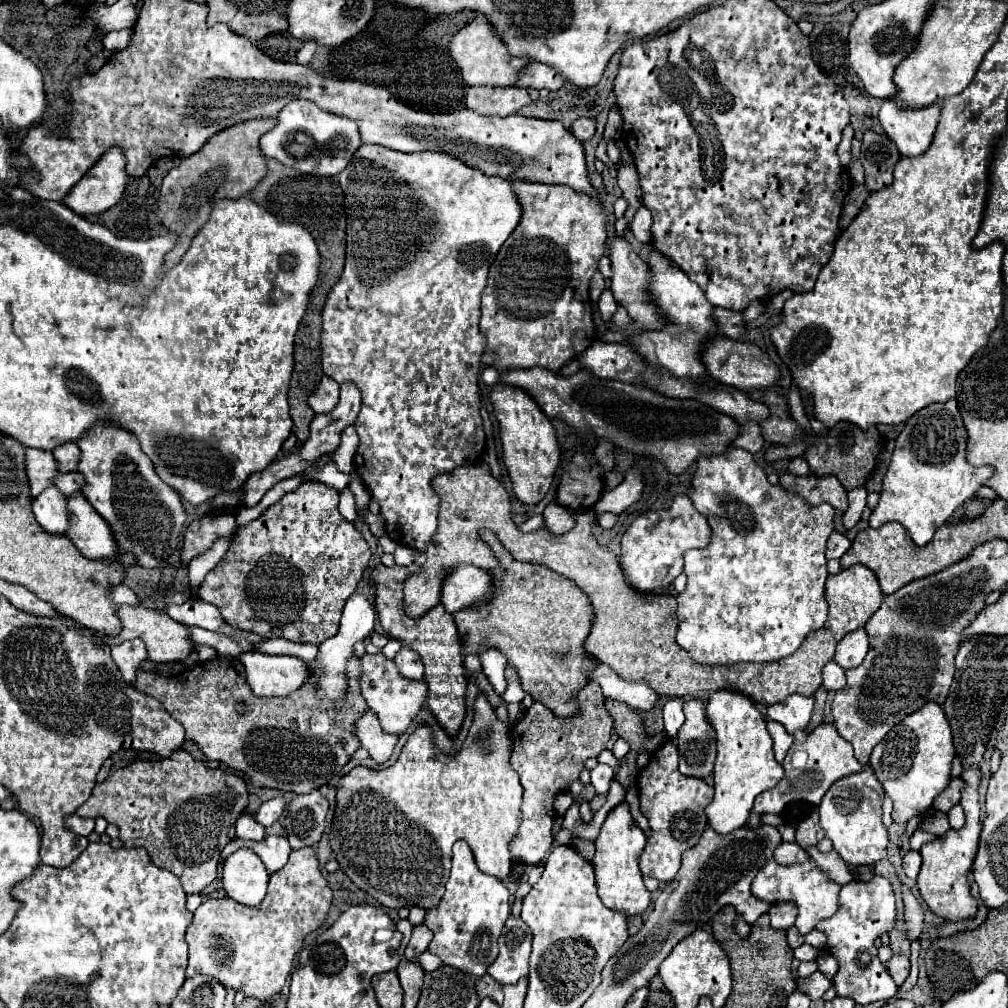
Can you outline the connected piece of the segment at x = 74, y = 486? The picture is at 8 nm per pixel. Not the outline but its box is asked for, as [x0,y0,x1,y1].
[53,472,81,496]

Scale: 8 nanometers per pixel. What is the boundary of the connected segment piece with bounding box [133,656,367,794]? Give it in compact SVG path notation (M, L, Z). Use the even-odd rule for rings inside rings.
M357 656L349 658L345 666L347 674L347 696L341 702L323 702L317 698L317 676L309 678L299 690L285 698L259 698L249 690L249 684L245 680L245 668L237 658L215 658L211 662L198 663L191 669L185 670L182 674L165 678L155 672L143 672L139 670L135 688L143 694L149 694L157 700L161 700L167 706L167 712L183 724L187 732L187 740L193 740L201 752L209 760L219 760L227 764L231 770L243 772L249 776L249 764L251 764L251 778L249 782L255 788L277 788L281 792L295 792L303 794L311 788L319 788L323 784L329 784L331 778L339 776L343 766L349 762L353 752L359 748L357 738L353 738L351 728L357 718L365 712L367 704L359 694L359 678L357 678ZM237 702L245 702L247 714L237 714L235 706Z

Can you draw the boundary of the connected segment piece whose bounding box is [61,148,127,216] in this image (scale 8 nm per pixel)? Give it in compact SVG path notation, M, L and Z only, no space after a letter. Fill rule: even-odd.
M109 148L105 156L69 190L69 194L61 200L65 206L69 206L75 214L79 216L91 216L91 214L101 214L115 206L125 190L127 174L125 174L125 154L121 148Z

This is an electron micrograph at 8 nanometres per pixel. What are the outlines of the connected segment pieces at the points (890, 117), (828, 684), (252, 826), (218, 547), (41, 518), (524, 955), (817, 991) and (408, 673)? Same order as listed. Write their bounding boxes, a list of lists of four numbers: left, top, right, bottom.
[[879,100,939,156],[823,660,845,690],[237,814,263,840],[189,536,231,586],[33,488,67,534],[487,916,531,984],[799,972,833,1000],[395,646,423,680]]

